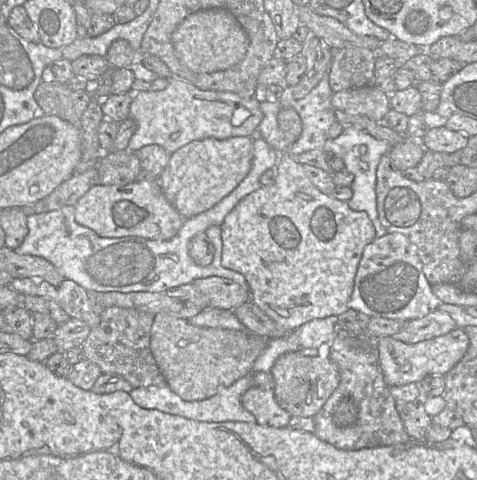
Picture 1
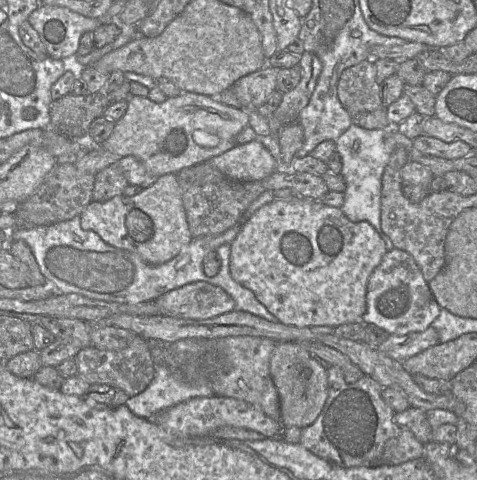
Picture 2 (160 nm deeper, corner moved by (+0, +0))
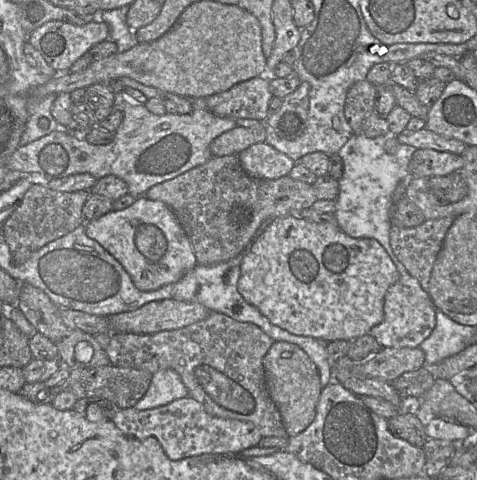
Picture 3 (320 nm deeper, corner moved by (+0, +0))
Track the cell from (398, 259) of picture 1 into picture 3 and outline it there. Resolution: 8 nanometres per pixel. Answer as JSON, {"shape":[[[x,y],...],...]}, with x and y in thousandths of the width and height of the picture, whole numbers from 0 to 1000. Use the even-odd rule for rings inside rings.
{"shape":[[[860,571],[839,575],[816,598],[805,619],[803,648],[801,671],[774,690],[801,725],[872,725],[901,700],[914,677],[914,642],[897,608]]]}

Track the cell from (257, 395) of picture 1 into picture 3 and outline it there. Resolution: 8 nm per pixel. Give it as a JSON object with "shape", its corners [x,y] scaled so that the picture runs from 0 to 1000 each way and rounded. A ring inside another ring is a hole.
{"shape":[[[394,825],[308,854],[285,854],[279,848],[252,852],[233,871],[233,879],[268,913],[323,910],[361,958],[426,946],[497,946],[541,927],[551,913],[526,879],[444,867],[430,856],[423,842]]]}

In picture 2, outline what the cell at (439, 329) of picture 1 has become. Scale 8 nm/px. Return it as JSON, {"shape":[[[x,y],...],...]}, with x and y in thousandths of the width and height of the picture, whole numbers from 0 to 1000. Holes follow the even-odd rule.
{"shape":[[[901,679],[885,692],[864,692],[845,700],[818,698],[792,727],[809,742],[843,754],[918,715],[918,694]]]}

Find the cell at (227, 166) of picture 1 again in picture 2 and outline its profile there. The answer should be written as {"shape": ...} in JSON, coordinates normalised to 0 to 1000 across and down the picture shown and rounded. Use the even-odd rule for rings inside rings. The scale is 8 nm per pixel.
{"shape":[[[537,292],[497,300],[428,340],[480,373],[507,379],[551,375],[587,350],[562,310]]]}

